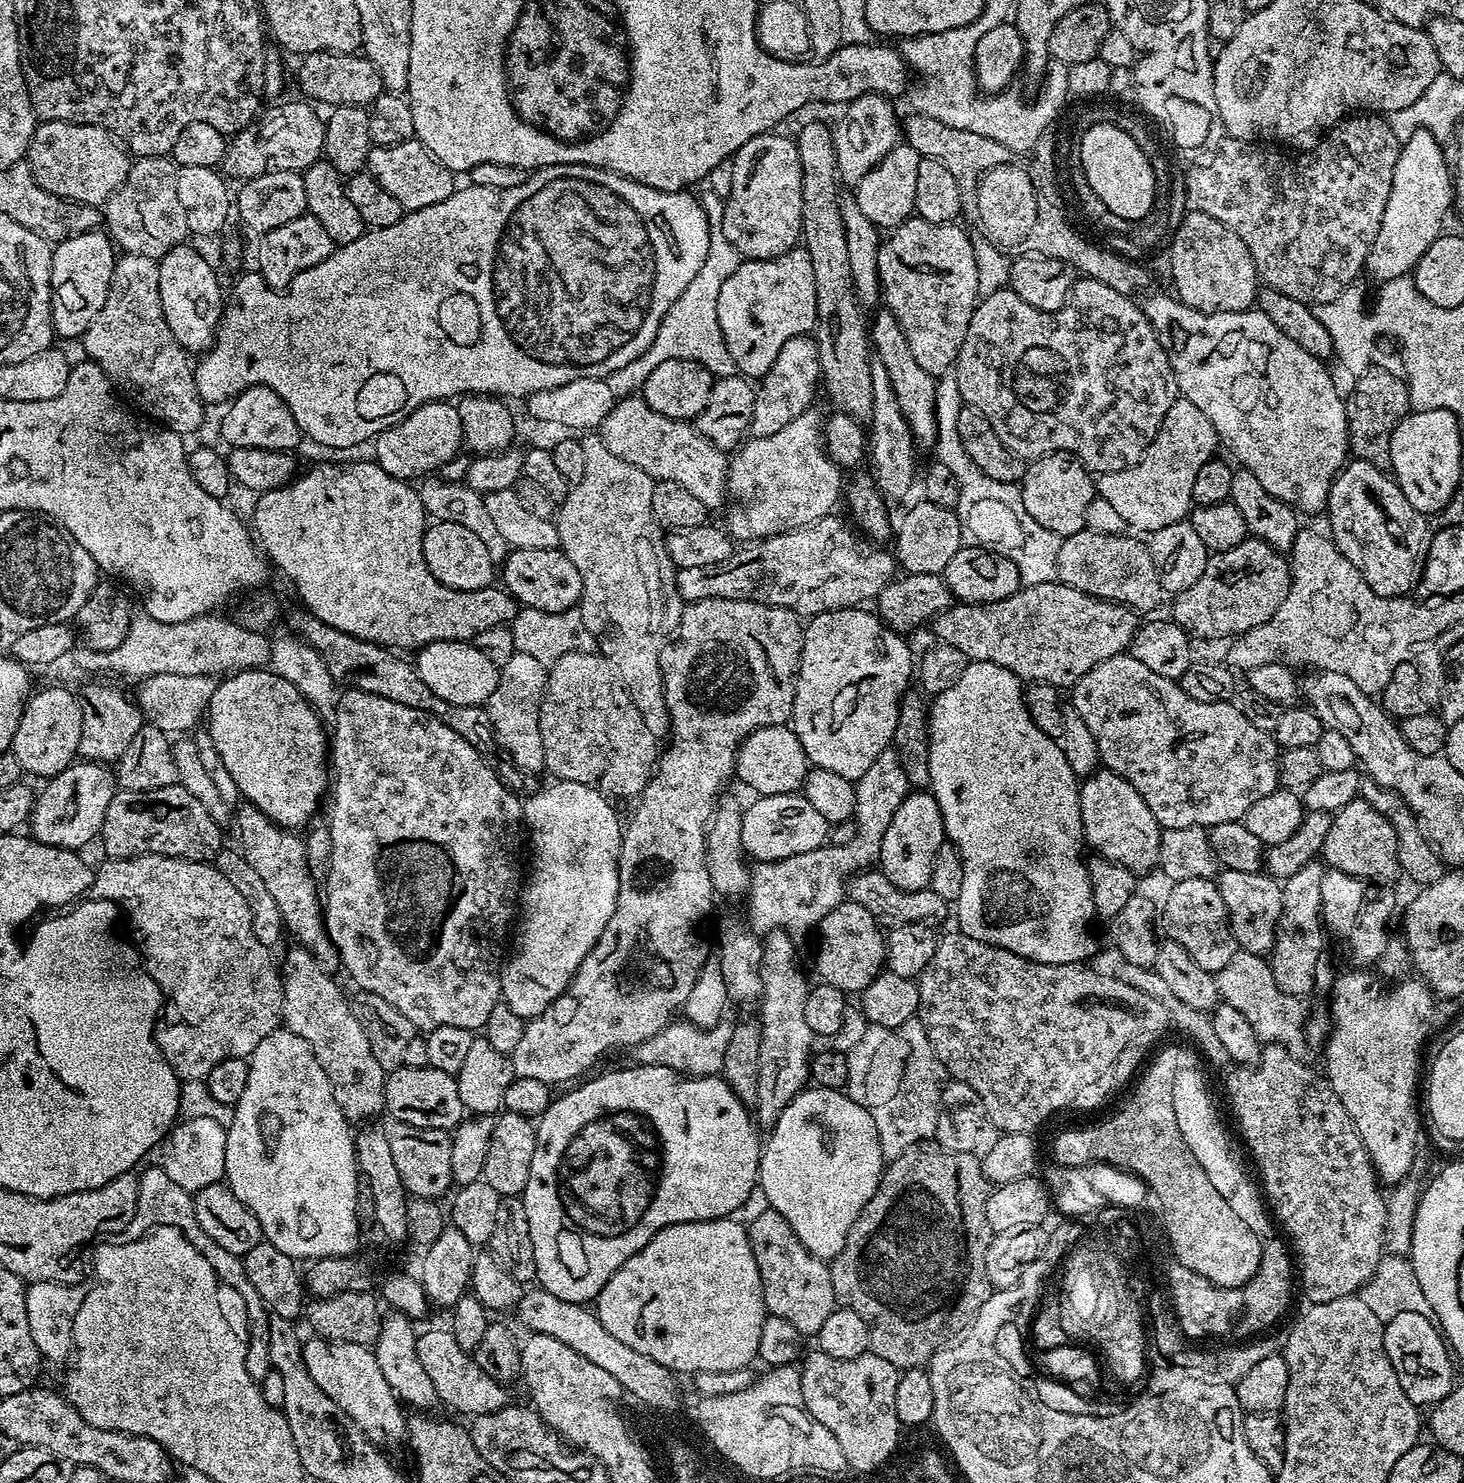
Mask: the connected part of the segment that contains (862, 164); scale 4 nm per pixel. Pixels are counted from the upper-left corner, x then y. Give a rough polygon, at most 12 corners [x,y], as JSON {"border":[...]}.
{"border":[[868,92],[843,109],[832,141],[839,179],[854,186],[902,128],[891,99]]}

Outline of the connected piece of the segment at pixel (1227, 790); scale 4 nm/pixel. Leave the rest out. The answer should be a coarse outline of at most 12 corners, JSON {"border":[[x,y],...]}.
{"border":[[1138,658],[1071,685],[1161,829],[1243,821],[1275,735]]}

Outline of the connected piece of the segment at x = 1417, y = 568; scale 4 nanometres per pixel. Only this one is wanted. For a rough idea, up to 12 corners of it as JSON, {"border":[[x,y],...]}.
{"border":[[1349,459],[1332,543],[1374,594],[1421,583],[1434,528],[1395,479]]}

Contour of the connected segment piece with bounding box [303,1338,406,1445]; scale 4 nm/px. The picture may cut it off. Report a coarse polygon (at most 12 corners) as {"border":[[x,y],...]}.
{"border":[[303,1341],[310,1378],[376,1444],[405,1409],[366,1344]]}

